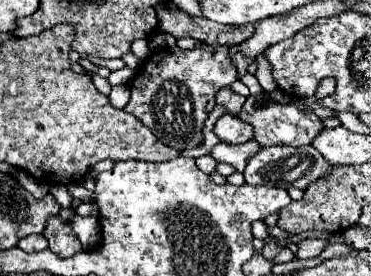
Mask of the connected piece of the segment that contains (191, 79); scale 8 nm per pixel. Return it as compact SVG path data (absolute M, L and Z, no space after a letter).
M204 42L196 44L192 50L154 50L136 68L136 74L128 84L132 98L124 110L136 116L160 142L172 148L186 150L198 146L202 142L204 120L216 106L216 92L238 80L236 66L228 52L228 46L210 46Z

